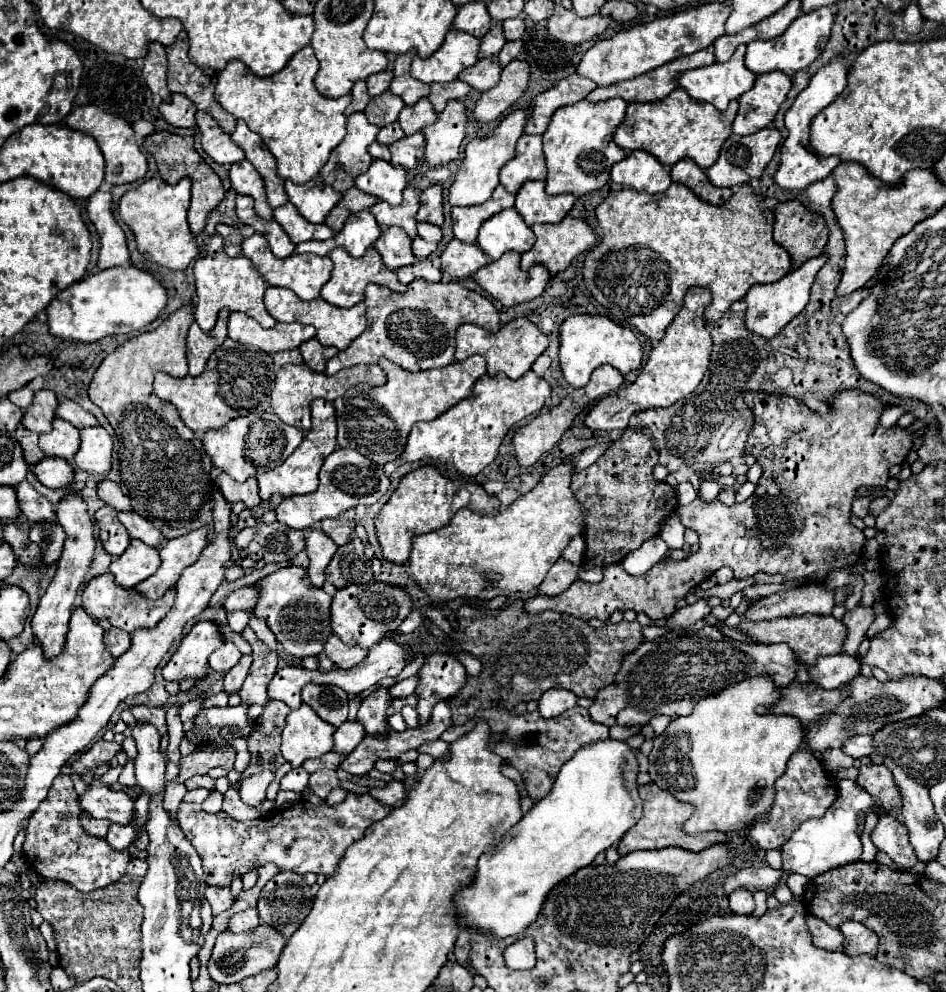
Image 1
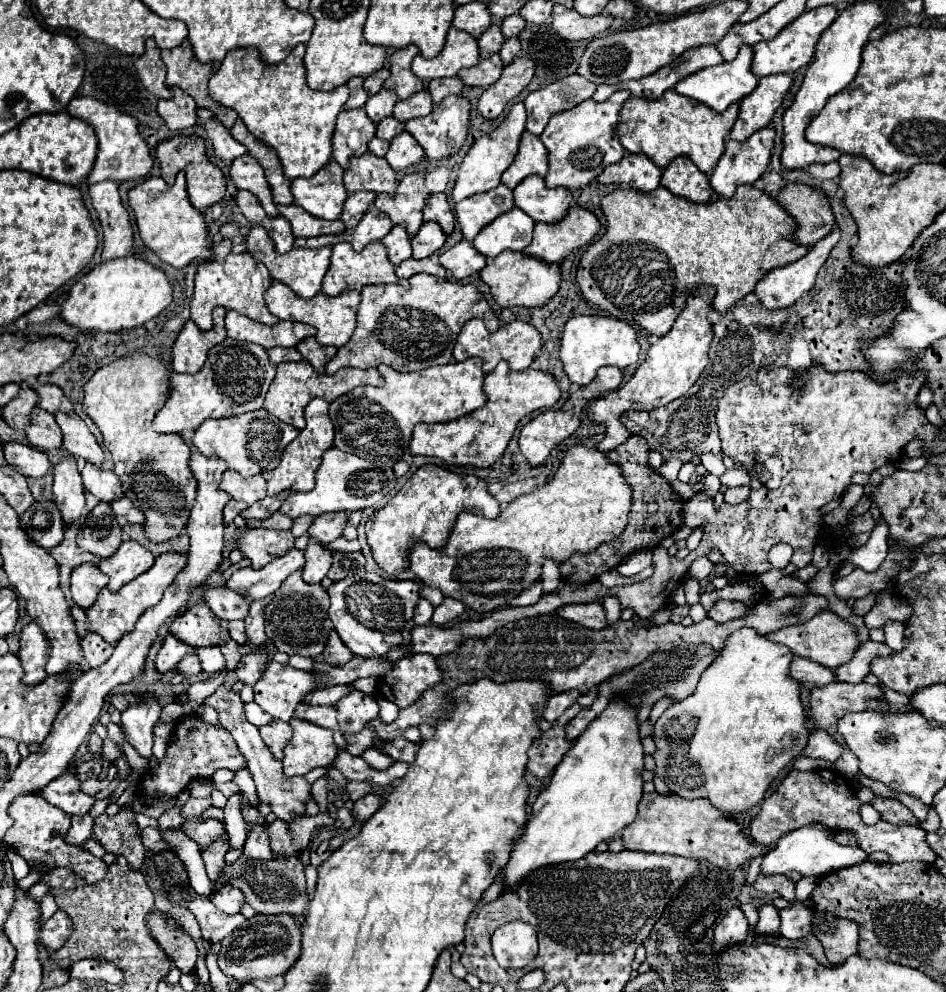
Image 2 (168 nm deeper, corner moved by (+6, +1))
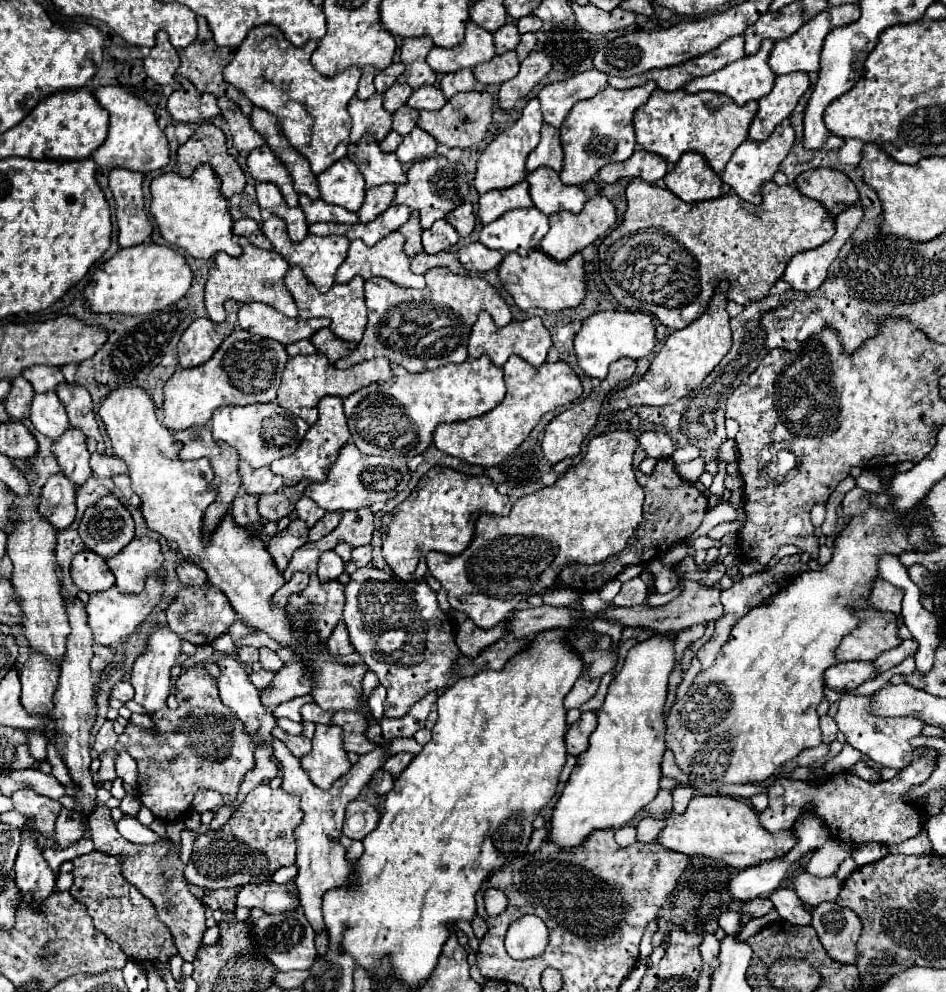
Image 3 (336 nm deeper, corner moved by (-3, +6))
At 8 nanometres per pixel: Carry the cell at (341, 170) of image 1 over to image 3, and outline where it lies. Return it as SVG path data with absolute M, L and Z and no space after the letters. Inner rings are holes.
M372 94L368 100L352 98L348 102L348 112L352 116L350 142L358 142L364 134L372 134L376 142L382 142L392 128L392 114L382 106L382 94Z

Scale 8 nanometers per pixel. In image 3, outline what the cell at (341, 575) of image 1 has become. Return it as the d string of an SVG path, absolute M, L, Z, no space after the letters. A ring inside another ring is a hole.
M360 546L352 550L352 560L344 566L344 570L352 574L354 570L358 570L360 566L366 566L368 562L370 562L370 546Z

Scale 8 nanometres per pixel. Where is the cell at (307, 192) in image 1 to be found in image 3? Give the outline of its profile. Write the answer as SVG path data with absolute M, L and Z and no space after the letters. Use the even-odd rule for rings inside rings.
M348 156L338 160L326 172L322 172L318 176L318 182L320 182L320 192L324 202L342 206L350 212L360 210L366 196L364 176Z

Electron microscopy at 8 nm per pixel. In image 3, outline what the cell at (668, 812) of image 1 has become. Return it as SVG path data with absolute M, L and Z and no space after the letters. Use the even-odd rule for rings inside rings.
M694 796L684 814L670 814L666 818L666 828L658 836L658 844L682 852L686 856L708 856L720 860L736 870L746 870L750 866L760 866L768 860L786 856L798 838L792 830L768 832L760 826L758 814L740 798L732 796Z

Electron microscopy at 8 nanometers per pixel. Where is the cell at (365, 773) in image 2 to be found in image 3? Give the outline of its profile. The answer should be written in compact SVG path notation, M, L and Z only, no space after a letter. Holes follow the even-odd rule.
M400 752L400 754L394 754L394 756L390 756L388 760L386 760L386 764L384 764L384 770L386 772L390 772L390 774L394 774L394 776L398 776L410 762L412 762L412 754L410 752Z

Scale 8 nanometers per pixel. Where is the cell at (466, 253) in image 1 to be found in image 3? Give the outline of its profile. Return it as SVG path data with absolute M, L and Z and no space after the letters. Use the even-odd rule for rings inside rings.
M472 242L458 252L458 258L466 270L486 272L486 270L496 268L504 260L504 252L502 250L490 250L480 242Z

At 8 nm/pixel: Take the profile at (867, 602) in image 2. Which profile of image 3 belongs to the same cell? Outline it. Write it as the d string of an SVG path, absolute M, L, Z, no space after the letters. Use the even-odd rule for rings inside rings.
M876 580L874 590L872 590L872 596L870 596L870 604L872 604L876 610L900 614L902 596L904 596L904 592L902 592L900 588L892 586L892 584L886 582L886 580Z

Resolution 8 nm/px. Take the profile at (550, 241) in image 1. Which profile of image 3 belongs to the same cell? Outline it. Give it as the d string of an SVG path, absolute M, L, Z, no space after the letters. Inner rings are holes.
M594 196L594 198L590 198L586 202L586 206L584 206L584 210L580 214L572 214L572 212L556 212L556 214L552 214L550 216L550 230L542 238L540 248L550 258L562 262L562 260L568 260L572 254L584 250L588 244L592 244L598 236L602 236L614 224L616 224L616 208L614 208L614 204L606 196Z

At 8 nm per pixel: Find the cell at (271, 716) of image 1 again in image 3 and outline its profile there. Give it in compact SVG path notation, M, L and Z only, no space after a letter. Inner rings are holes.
M274 728L274 738L278 738L282 744L286 744L286 748L296 756L302 758L312 750L312 744L306 736L292 736L288 732L284 732L282 728Z

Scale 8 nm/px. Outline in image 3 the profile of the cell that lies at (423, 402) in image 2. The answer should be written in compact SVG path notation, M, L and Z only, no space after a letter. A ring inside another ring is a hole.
M488 356L480 358L468 358L462 364L446 364L440 366L432 372L420 372L412 374L404 370L398 364L392 364L392 372L396 374L394 384L386 382L374 382L354 394L350 394L344 400L344 414L348 418L348 428L352 434L352 442L366 454L378 454L378 456L388 456L388 458L414 458L422 454L430 444L432 444L432 434L436 426L446 424L446 422L462 422L470 418L478 418L490 410L494 410L506 394L504 378L502 378L502 368L494 366Z

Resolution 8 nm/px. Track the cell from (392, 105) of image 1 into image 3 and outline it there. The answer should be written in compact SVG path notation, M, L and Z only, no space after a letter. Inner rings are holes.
M396 82L390 90L384 92L384 108L388 112L396 112L400 106L404 106L408 102L410 94L412 94L412 88L408 84Z

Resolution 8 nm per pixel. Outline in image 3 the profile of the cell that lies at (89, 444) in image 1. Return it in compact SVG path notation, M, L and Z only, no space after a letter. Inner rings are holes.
M62 382L62 384L58 384L56 394L62 400L62 404L66 406L70 424L74 428L82 430L88 438L94 438L98 442L98 452L104 452L104 440L102 440L102 434L100 434L96 418L94 418L94 402L92 402L92 396L88 394L88 390L84 390L78 384Z

